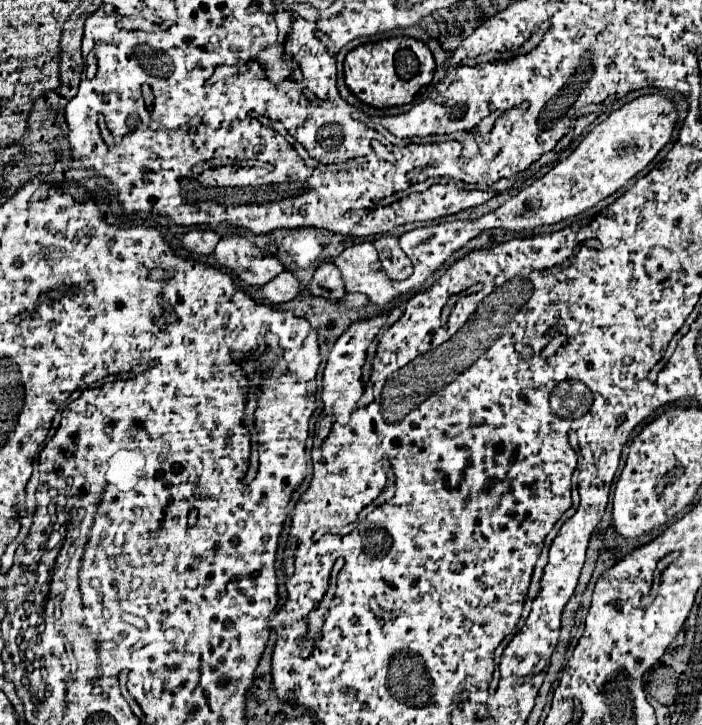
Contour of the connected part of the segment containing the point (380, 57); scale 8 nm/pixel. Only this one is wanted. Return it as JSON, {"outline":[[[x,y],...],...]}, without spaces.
{"outline":[[[408,36],[362,44],[348,52],[344,62],[346,86],[350,88],[350,92],[356,94],[356,98],[360,98],[362,102],[376,108],[410,104],[432,82],[434,68],[436,64],[430,48],[424,42]]]}

